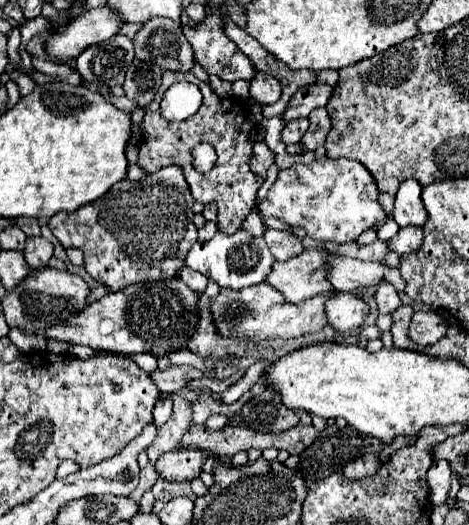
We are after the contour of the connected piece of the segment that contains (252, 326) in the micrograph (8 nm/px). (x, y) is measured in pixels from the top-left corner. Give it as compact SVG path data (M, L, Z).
M262 282L250 288L242 288L242 290L220 288L218 298L210 302L210 310L214 314L218 332L224 336L238 336L242 340L252 340L252 342L270 340L270 338L296 338L308 332L320 332L328 324L324 306L326 306L326 300L330 300L330 296L334 294L336 290L330 290L322 296L302 300L302 304L288 304L284 302L278 290Z

